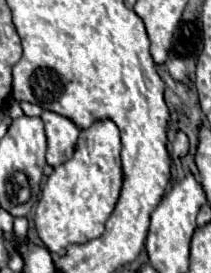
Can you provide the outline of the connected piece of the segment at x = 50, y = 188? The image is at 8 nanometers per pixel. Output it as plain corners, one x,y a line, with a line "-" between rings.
102,120
80,132
74,156
54,168
52,176
48,176
42,188
34,224
46,248
56,256
64,256
68,244
84,244
98,238
118,202
120,188
120,130
112,120

